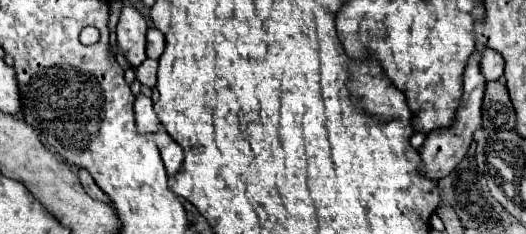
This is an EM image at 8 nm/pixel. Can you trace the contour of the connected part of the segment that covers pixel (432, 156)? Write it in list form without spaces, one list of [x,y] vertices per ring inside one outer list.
[[[476,50],[472,54],[472,58],[468,60],[468,66],[466,66],[466,72],[464,72],[464,94],[462,94],[460,108],[458,108],[456,118],[454,118],[454,126],[430,132],[426,136],[426,140],[424,140],[424,144],[418,150],[420,152],[420,160],[422,160],[420,174],[424,178],[428,178],[428,180],[436,182],[436,180],[446,178],[458,166],[458,162],[464,158],[464,154],[470,148],[474,132],[480,128],[480,106],[482,106],[482,96],[484,96],[484,84],[486,84],[486,80],[480,74],[480,68],[478,68],[478,56],[480,56],[480,52]]]

